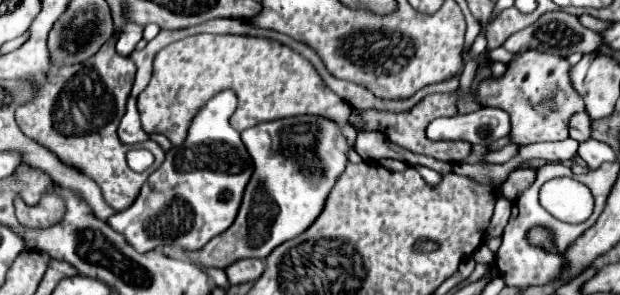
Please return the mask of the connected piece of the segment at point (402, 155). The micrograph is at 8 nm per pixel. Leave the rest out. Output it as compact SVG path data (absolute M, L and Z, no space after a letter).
M358 131L356 137L356 151L360 153L362 159L370 159L370 161L378 161L384 157L392 157L392 159L400 159L408 165L422 165L422 167L430 167L434 171L438 171L440 175L452 173L452 165L446 161L440 161L436 157L428 157L428 155L420 155L420 153L412 153L396 143L392 143L384 133L380 131Z

